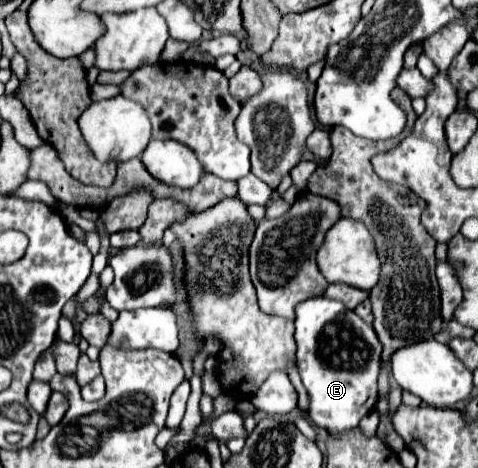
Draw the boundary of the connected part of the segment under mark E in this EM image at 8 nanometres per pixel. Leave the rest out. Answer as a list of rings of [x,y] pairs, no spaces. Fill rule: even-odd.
[[[326,296],[310,298],[298,304],[294,326],[298,372],[310,394],[308,418],[330,434],[356,428],[362,416],[374,410],[378,400],[382,346],[374,328],[352,310],[346,310],[342,302]]]

